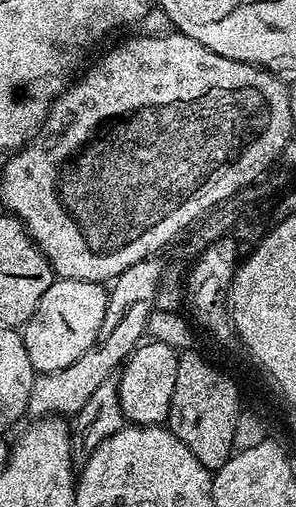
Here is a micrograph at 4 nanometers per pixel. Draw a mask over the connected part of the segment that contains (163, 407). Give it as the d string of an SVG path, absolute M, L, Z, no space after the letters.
M150 339L133 349L119 372L119 402L130 425L164 425L169 419L171 394L175 394L175 370L179 352L161 341Z

